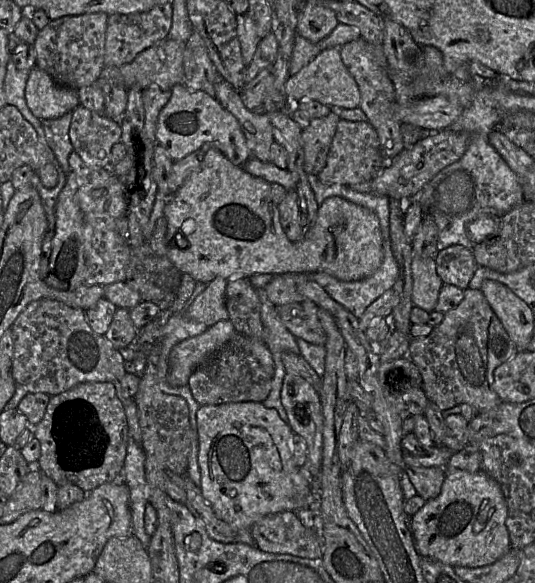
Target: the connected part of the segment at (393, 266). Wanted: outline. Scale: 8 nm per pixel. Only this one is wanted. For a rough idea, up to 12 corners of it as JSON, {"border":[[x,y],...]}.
{"border":[[382,239],[383,260],[369,277],[340,281],[306,273],[360,319],[392,289],[399,275],[391,239]]}

